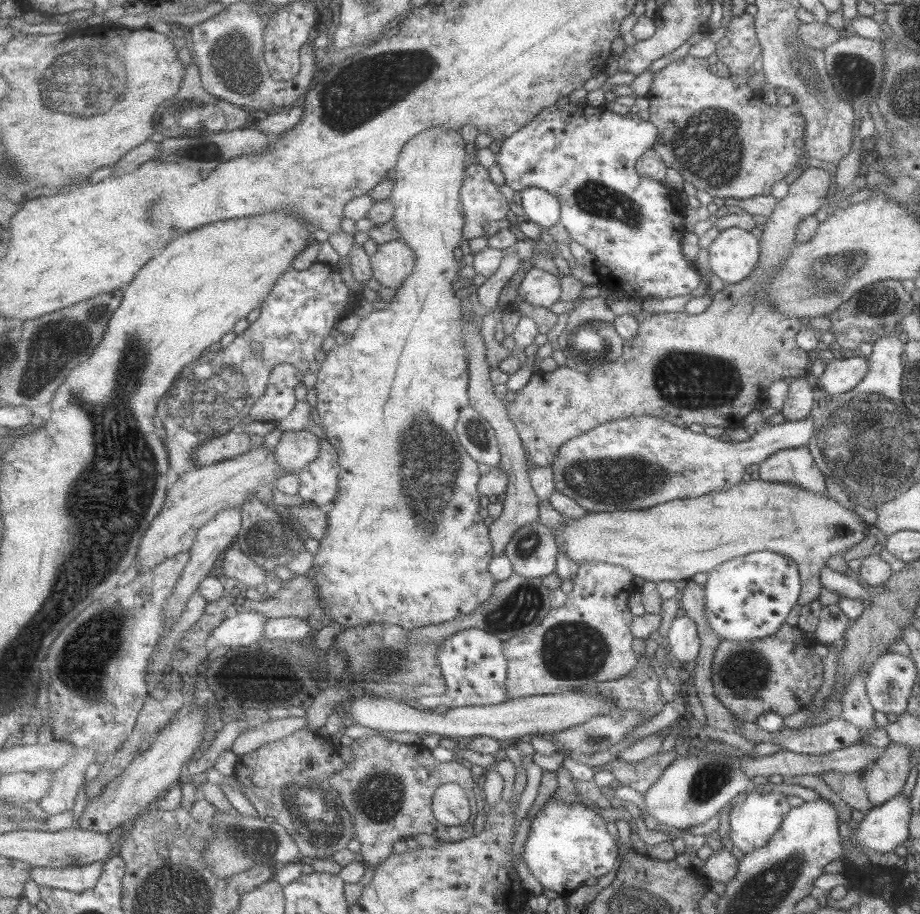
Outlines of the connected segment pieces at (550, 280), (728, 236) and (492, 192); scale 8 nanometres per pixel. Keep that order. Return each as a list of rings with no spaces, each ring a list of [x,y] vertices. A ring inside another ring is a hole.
[[[533,266],[520,285],[517,305],[523,304],[521,298],[524,298],[526,303],[534,306],[552,308],[556,302],[560,302],[562,292],[564,287],[561,275],[556,276],[544,268]]]
[[[733,226],[720,231],[708,251],[711,272],[725,283],[735,285],[756,268],[760,243],[751,231]]]
[[[482,164],[470,165],[463,192],[463,211],[467,223],[464,238],[482,238],[499,220],[512,212],[508,198],[492,179],[491,170]]]

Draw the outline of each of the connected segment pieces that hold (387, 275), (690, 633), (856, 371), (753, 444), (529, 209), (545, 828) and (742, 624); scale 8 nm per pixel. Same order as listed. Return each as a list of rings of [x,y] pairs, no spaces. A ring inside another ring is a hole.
[[[403,239],[394,240],[380,245],[378,253],[373,256],[373,267],[375,278],[384,286],[400,290],[405,282],[414,274],[414,269],[418,267],[418,254],[414,248]]]
[[[686,613],[674,618],[665,640],[667,652],[678,663],[685,665],[697,660],[701,648],[697,624]]]
[[[847,354],[841,360],[832,359],[828,362],[817,385],[823,388],[831,399],[859,386],[868,372],[869,361],[866,357]]]
[[[760,410],[750,412],[744,421],[744,427],[754,425],[757,432],[746,442],[729,442],[726,438],[712,438],[704,434],[696,434],[688,427],[681,428],[666,420],[654,416],[638,416],[625,420],[614,420],[599,424],[587,434],[582,434],[561,449],[554,470],[557,490],[584,505],[589,512],[614,512],[651,508],[656,504],[665,504],[676,498],[694,498],[709,492],[728,490],[742,482],[745,468],[751,464],[760,464],[776,452],[788,448],[807,446],[813,438],[814,426],[812,416],[805,420],[784,422],[776,426],[762,426],[765,419]]]
[[[538,186],[521,191],[523,208],[534,221],[542,227],[552,227],[563,222],[562,201],[552,192]]]
[[[550,801],[536,814],[532,827],[531,836],[524,851],[528,867],[546,889],[555,890],[562,896],[568,896],[580,886],[586,885],[590,878],[600,879],[604,874],[608,874],[618,860],[618,846],[610,836],[610,832],[606,830],[604,818],[598,816],[594,810],[590,810],[590,805],[587,806],[585,803]]]
[[[758,551],[737,556],[708,573],[704,600],[710,628],[731,642],[754,641],[774,634],[797,605],[801,592],[798,565],[774,551]]]

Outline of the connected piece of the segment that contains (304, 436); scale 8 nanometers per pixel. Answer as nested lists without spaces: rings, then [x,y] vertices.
[[[286,431],[283,438],[276,448],[280,464],[284,464],[286,470],[294,470],[300,473],[312,461],[322,455],[322,438],[304,431]]]

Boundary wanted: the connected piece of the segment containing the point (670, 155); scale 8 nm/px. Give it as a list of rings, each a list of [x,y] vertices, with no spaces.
[[[744,12],[732,18],[726,36],[717,43],[717,56],[729,68],[730,76],[717,76],[710,71],[707,58],[686,54],[654,73],[654,81],[646,96],[650,99],[649,121],[657,128],[653,149],[669,168],[680,173],[685,182],[712,197],[744,199],[770,195],[774,183],[784,180],[786,175],[798,168],[805,151],[805,120],[798,106],[766,104],[761,94],[754,92],[748,84],[748,68],[761,56],[761,50],[755,16]]]

